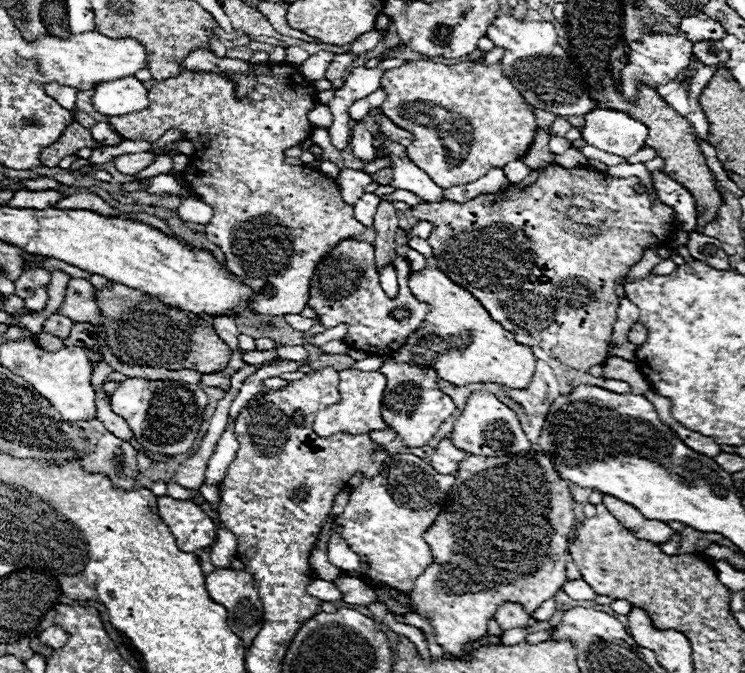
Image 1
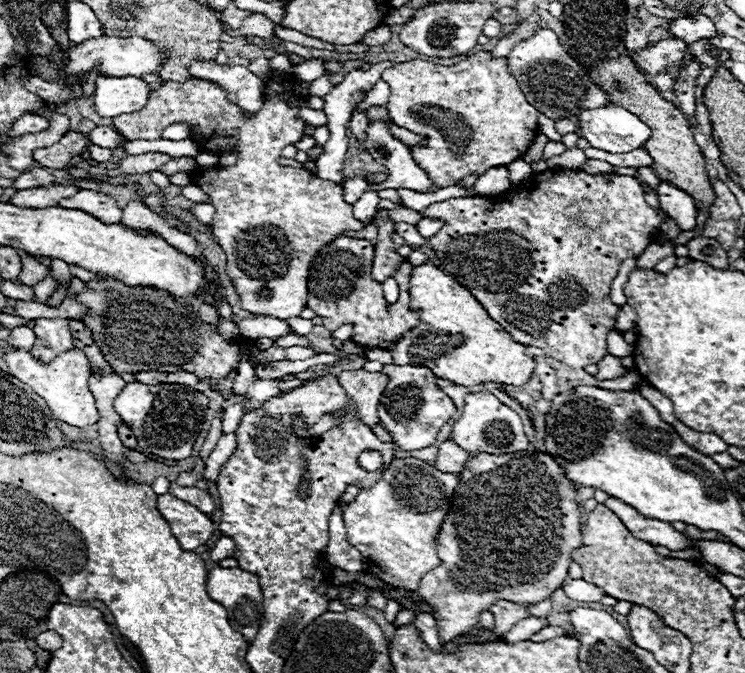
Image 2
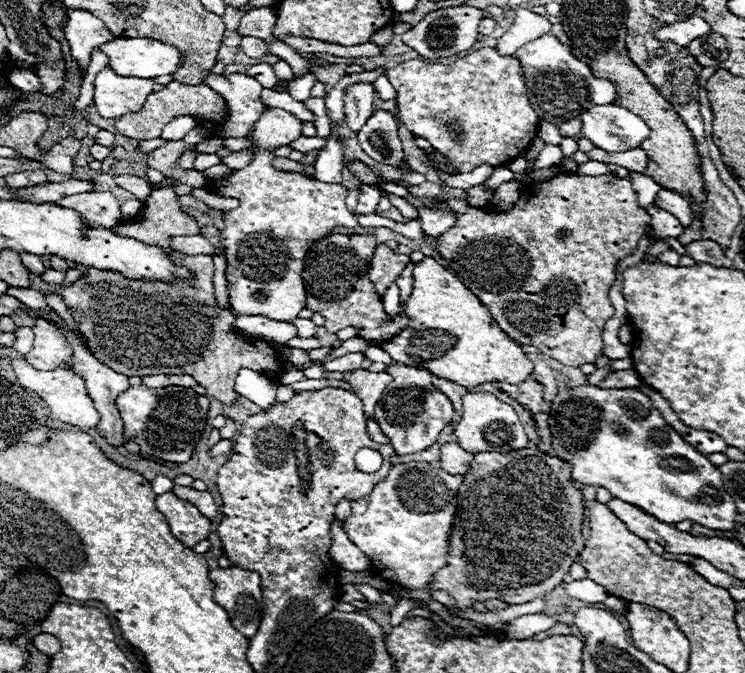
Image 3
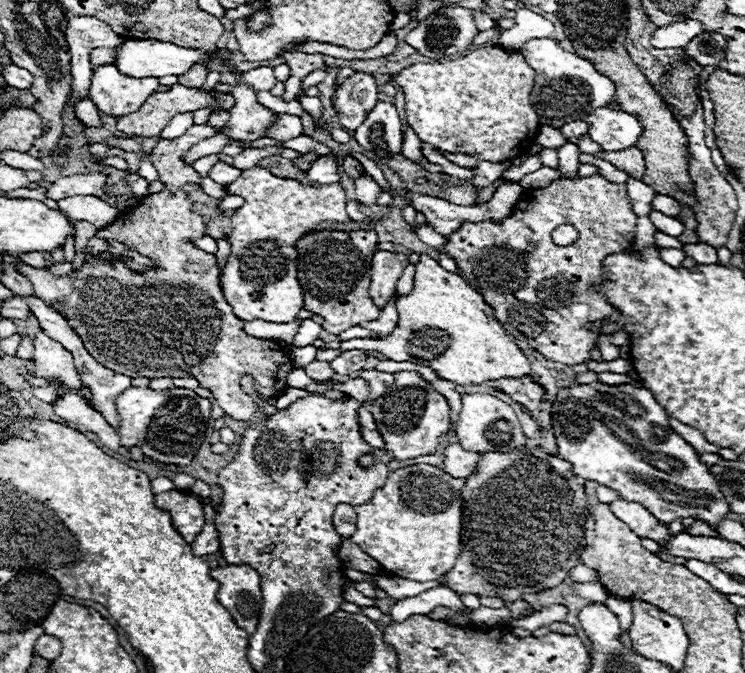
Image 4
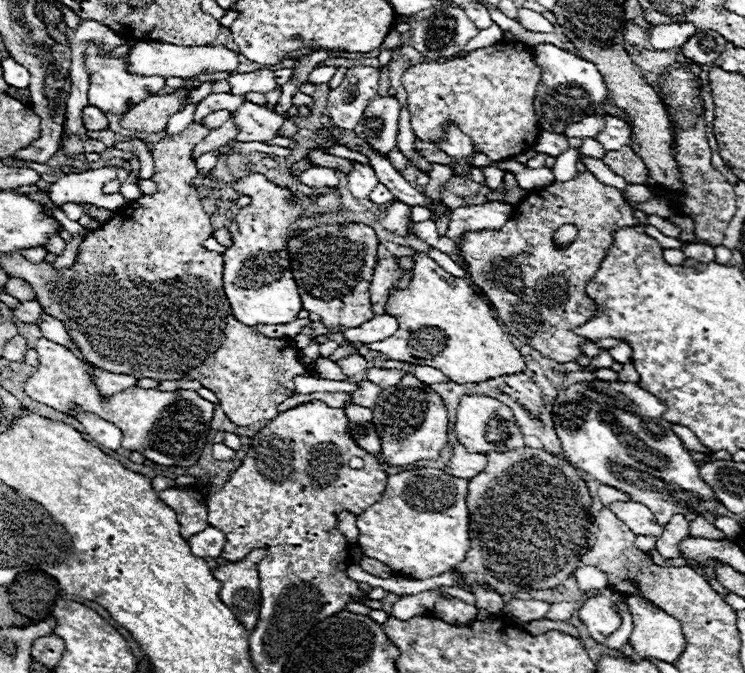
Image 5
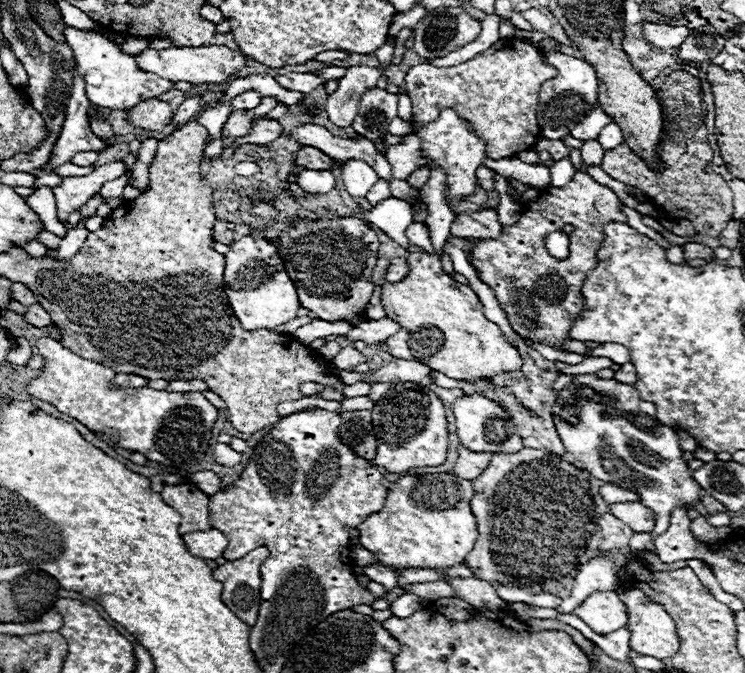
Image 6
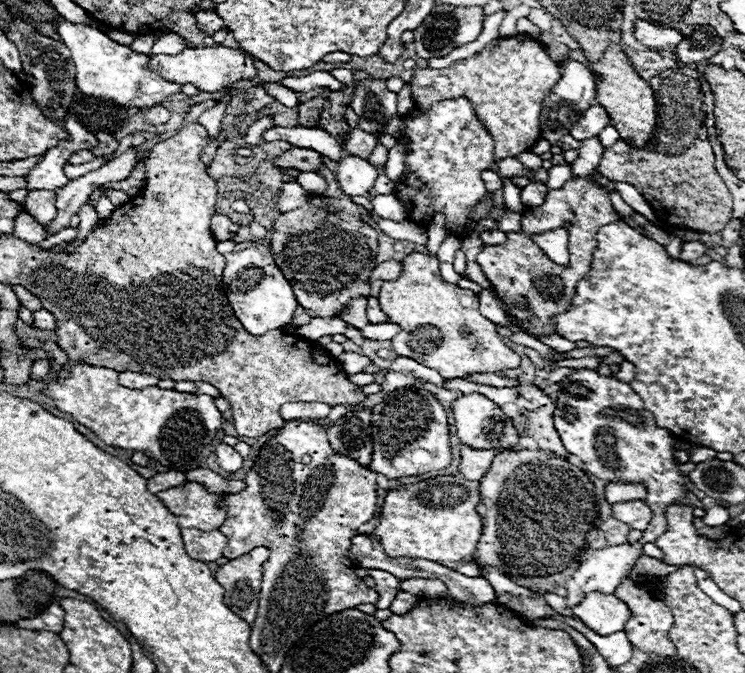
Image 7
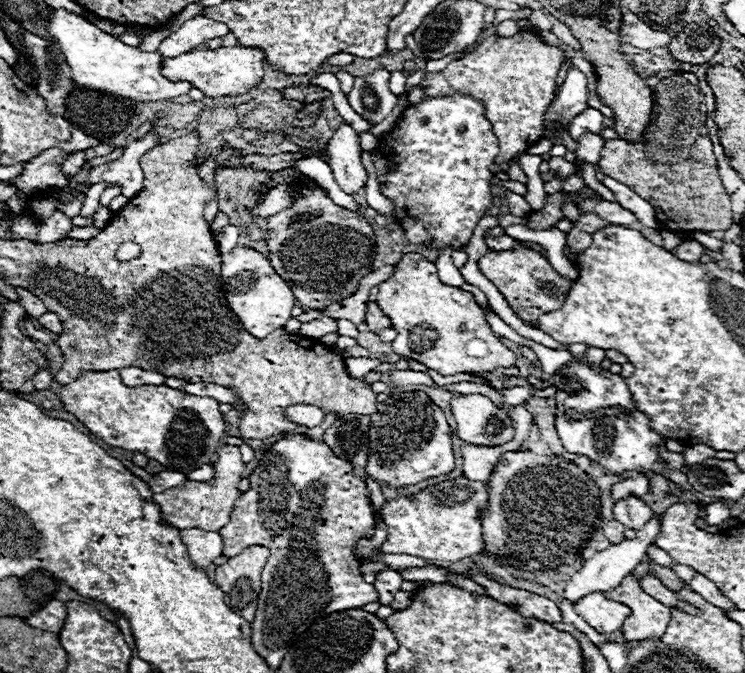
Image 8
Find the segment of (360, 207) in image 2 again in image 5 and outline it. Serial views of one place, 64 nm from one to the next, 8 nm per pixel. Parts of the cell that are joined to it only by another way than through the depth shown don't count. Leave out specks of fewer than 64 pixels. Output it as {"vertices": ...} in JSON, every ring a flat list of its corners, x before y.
{"vertices":[[354,162,354,168,352,172,348,172,346,180,348,180,348,190,352,192,354,198,362,200,362,198,368,198,368,194,376,188,378,184,378,178,374,172,370,172,372,168,368,164,360,164,360,162]]}

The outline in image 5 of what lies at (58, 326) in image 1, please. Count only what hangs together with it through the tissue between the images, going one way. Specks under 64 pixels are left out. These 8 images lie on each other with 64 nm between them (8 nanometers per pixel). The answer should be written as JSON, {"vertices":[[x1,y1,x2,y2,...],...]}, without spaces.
{"vertices":[[48,338,36,342,36,352,40,356,40,366,36,374,26,382,24,390,32,400,52,406,60,412,72,410,72,404,80,406,84,412,96,414,106,422,112,422,122,430,122,448,136,450,148,460,162,466,194,466,202,454,202,448,210,434,210,422,214,416,214,404,204,400,192,390,160,392,144,390,138,386,126,388,124,392,102,396,90,375,93,365,80,362,66,346,60,346]]}

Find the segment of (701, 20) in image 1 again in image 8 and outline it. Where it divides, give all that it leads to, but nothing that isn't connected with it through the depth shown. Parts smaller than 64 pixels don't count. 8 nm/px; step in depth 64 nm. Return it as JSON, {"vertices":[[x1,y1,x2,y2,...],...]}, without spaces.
{"vertices":[[624,12,622,16,622,26,620,26,620,36,642,50,652,50,652,48,662,48,670,44,670,34,666,32,656,32,648,24,644,24,636,14]]}

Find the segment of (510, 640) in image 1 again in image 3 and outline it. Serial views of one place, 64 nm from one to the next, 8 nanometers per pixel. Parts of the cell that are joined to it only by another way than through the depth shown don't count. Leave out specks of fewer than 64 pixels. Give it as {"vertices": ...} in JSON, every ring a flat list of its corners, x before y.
{"vertices":[[544,612,542,614,526,614,508,624,506,636,524,640,524,638,532,638,534,634,538,634,542,630,552,628,554,624,556,624,556,616,552,616,552,614,548,614,548,618,544,618]]}

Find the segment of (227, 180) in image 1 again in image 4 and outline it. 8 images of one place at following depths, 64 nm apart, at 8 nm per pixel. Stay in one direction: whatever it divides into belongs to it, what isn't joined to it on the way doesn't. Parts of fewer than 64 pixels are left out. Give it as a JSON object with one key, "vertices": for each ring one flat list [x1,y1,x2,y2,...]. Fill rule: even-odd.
{"vertices":[[174,84,168,92,156,92,140,106,140,110,120,116,118,130,134,136,158,136,172,116,182,112,194,112,198,108,214,106,210,92,188,90,186,86],[280,114,276,126,270,130,268,134,274,140,292,140,302,136,302,122,298,116,288,116,288,114],[250,168,238,180,228,184,228,194,242,196,246,204,230,218,232,232,226,236,232,244,230,256,222,270,222,290,240,320,292,322,304,308,302,290,296,278,296,240,312,232,318,222,348,222,346,196,340,184,318,188,302,186,296,180,276,178,264,168],[270,250,270,252,260,252],[274,250,274,252,272,252],[278,250,278,252,276,252]]}

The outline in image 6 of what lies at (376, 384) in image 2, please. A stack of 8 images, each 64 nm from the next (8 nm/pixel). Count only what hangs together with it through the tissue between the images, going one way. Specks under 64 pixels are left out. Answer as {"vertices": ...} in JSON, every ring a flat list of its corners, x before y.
{"vertices":[[394,358,392,362,388,362,384,368,374,370,372,372,372,380,374,382,422,382,430,378,430,368,424,366,422,362,416,360,400,360]]}

